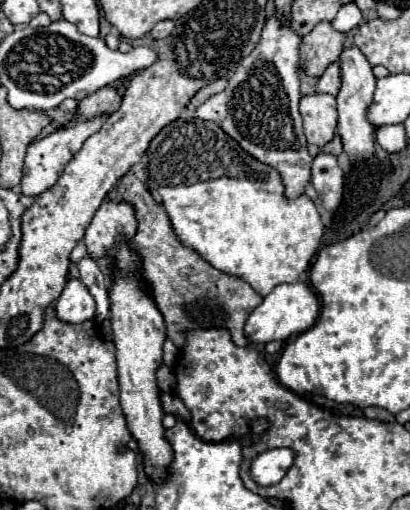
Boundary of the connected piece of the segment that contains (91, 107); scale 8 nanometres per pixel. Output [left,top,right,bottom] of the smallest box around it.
[68,88,122,126]

